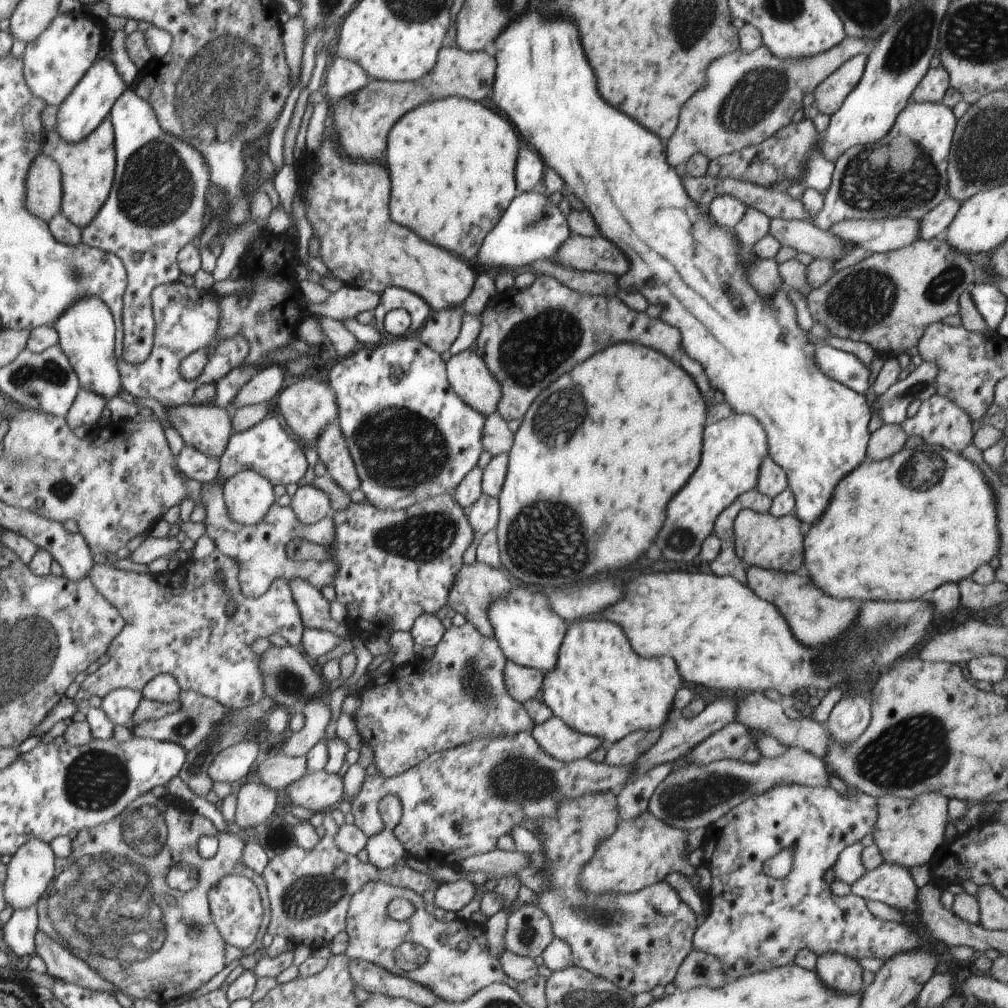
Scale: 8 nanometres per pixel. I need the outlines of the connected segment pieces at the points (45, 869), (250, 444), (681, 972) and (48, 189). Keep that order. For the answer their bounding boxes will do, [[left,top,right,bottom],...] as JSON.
[[6,838,58,908],[214,416,308,486],[673,949,727,991],[27,153,63,222]]

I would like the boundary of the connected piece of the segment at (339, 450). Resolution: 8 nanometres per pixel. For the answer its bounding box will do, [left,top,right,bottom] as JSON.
[315,421,360,493]

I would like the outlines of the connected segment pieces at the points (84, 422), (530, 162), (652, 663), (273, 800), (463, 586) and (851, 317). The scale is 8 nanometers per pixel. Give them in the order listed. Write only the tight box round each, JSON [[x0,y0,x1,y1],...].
[[65,388,106,431],[515,148,545,192],[542,620,682,745],[235,777,278,828],[447,560,510,637],[807,236,976,357]]

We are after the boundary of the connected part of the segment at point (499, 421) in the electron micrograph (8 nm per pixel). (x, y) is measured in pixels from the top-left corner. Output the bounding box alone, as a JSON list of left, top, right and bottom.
[482,411,514,456]

